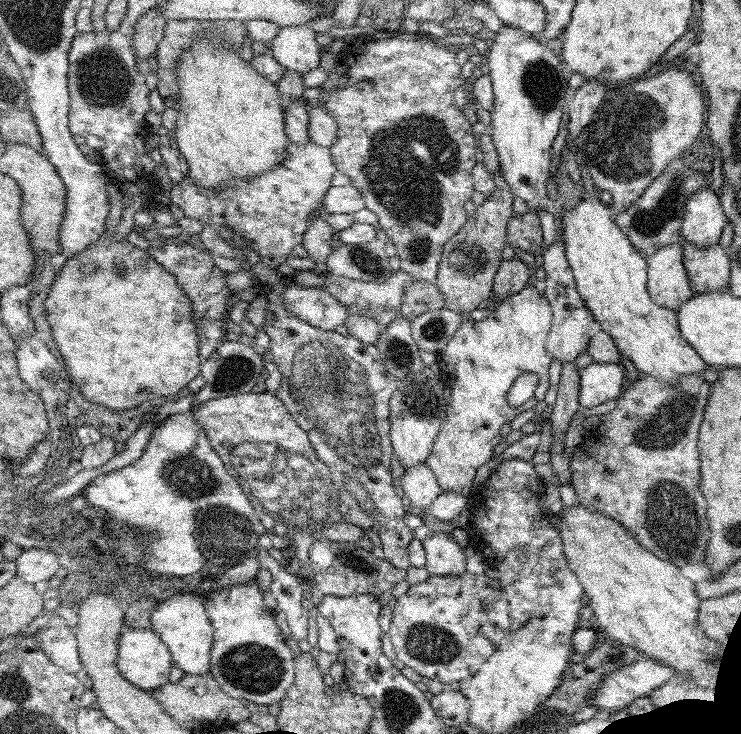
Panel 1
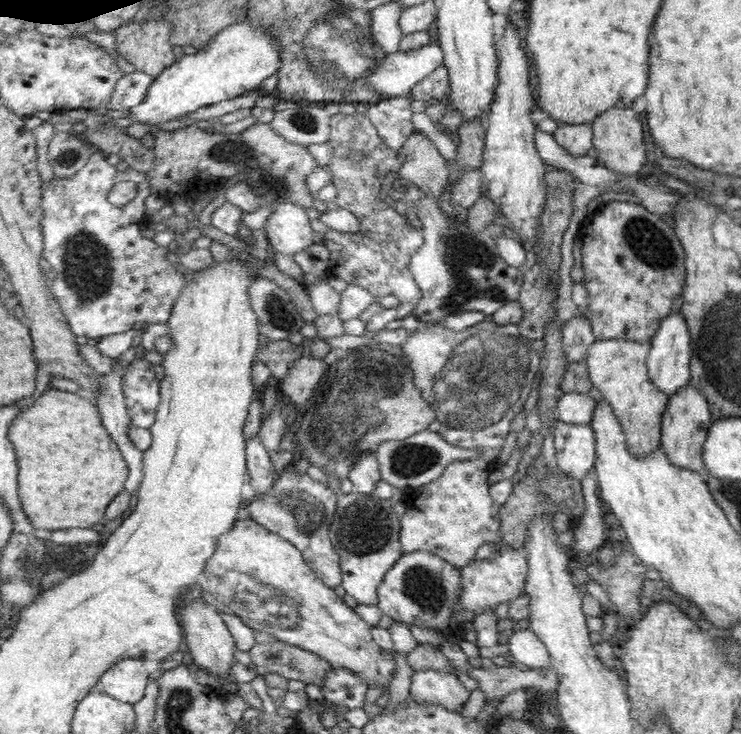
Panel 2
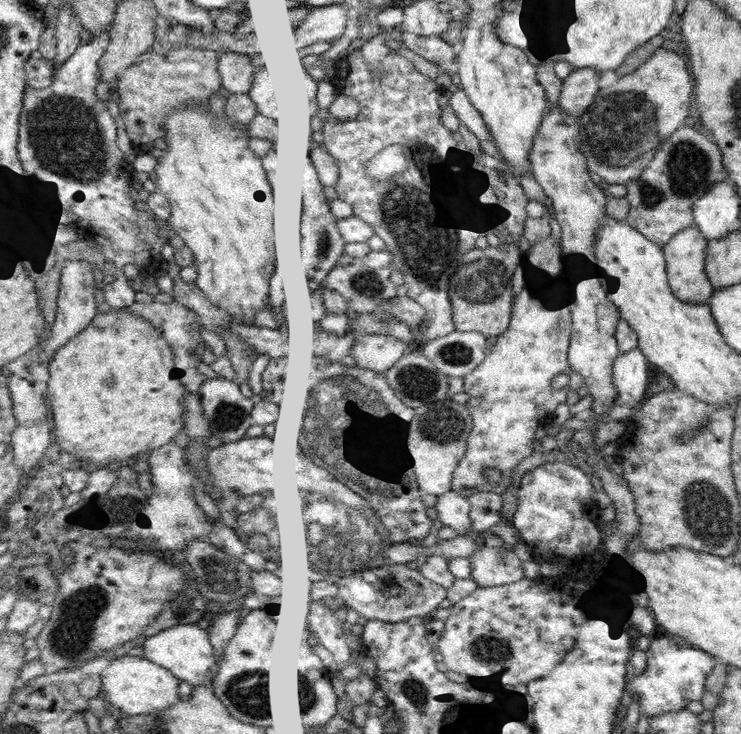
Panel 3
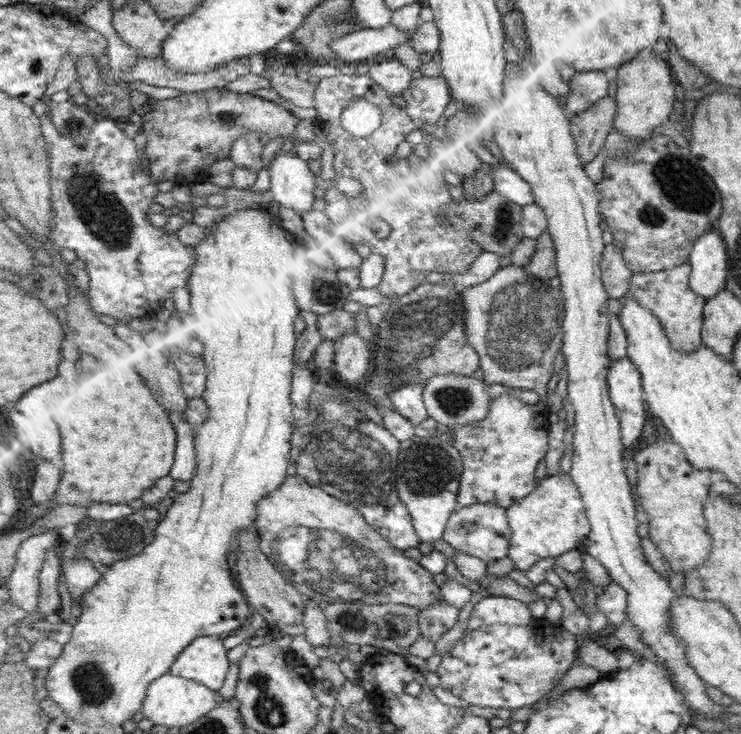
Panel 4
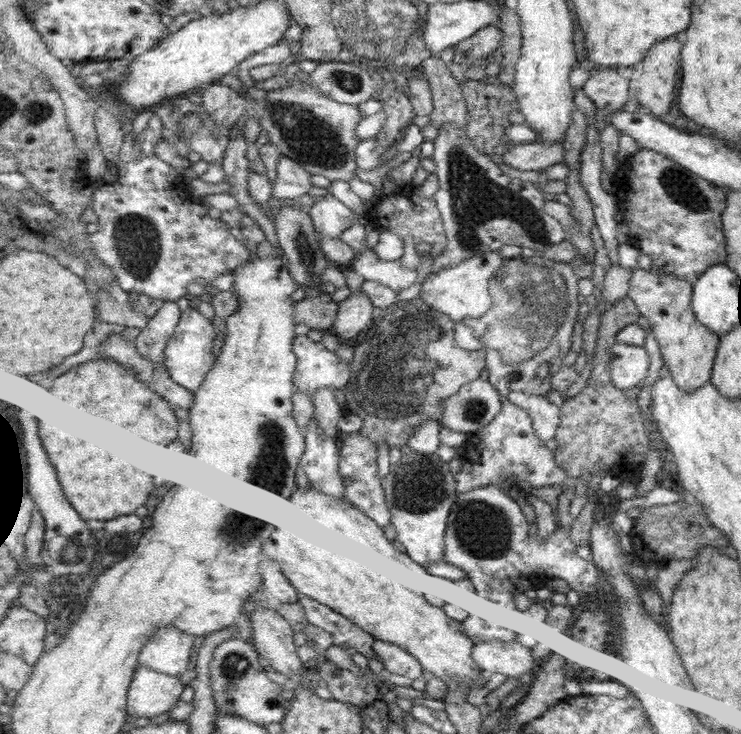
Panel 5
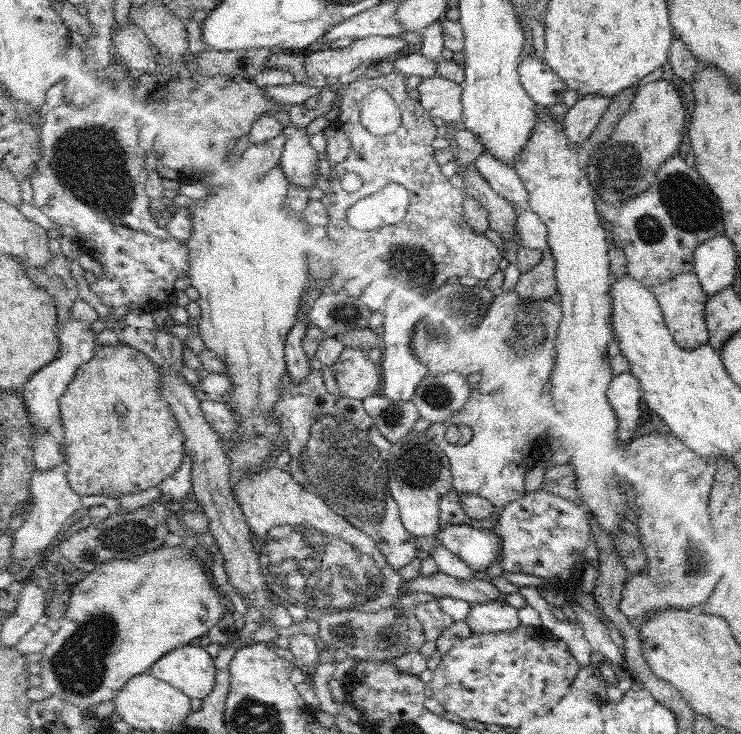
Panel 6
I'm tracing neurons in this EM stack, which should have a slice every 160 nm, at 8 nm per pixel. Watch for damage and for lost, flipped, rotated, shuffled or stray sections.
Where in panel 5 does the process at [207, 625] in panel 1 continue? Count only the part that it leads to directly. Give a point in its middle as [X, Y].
[170, 651]

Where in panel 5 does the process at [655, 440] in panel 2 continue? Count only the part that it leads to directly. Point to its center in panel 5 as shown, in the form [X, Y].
[690, 350]

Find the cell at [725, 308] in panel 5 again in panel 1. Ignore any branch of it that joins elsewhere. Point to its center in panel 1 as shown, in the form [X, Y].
[704, 221]

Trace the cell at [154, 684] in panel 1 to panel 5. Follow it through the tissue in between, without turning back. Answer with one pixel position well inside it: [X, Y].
[153, 693]

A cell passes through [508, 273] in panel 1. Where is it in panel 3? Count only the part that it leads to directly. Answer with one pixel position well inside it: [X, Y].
[546, 261]

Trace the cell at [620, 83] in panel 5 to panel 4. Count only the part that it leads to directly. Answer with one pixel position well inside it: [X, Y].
[587, 87]

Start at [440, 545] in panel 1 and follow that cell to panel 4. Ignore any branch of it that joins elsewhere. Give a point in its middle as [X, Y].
[495, 610]

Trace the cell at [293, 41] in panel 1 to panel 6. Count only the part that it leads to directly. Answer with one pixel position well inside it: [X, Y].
[302, 163]

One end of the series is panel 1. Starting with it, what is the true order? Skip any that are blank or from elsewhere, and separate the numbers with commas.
1, 3, 6, 4, 2, 5

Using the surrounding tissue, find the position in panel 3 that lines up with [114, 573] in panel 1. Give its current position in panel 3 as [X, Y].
[108, 613]

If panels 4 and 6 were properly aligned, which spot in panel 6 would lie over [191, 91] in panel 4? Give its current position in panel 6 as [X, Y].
[208, 85]

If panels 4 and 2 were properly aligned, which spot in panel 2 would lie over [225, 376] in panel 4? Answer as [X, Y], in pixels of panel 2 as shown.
[180, 409]

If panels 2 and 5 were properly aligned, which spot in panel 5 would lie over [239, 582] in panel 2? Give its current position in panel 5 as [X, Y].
[289, 559]

